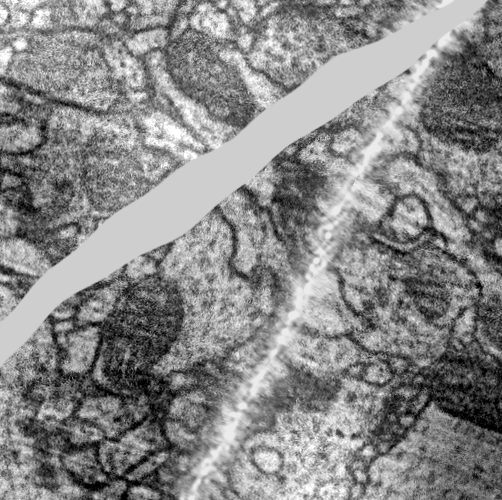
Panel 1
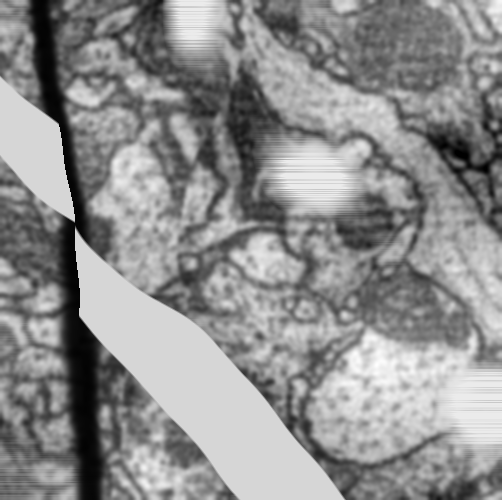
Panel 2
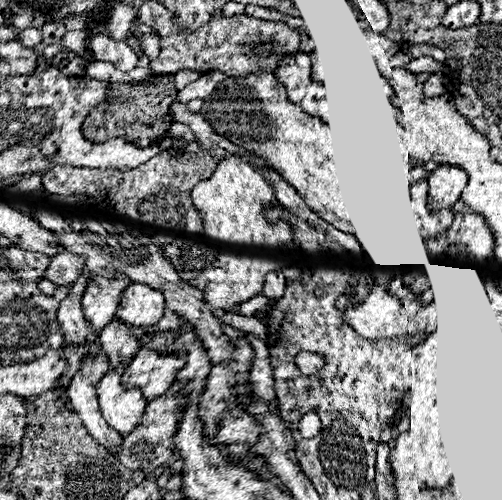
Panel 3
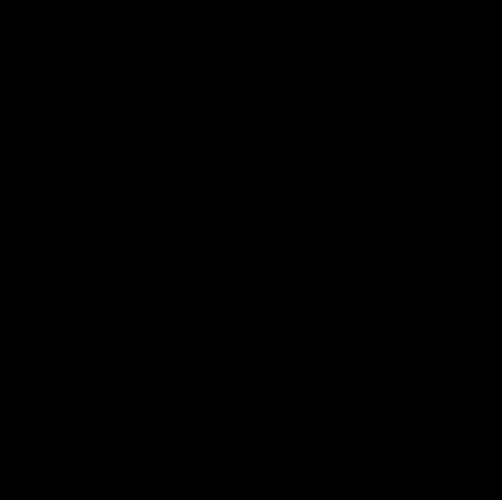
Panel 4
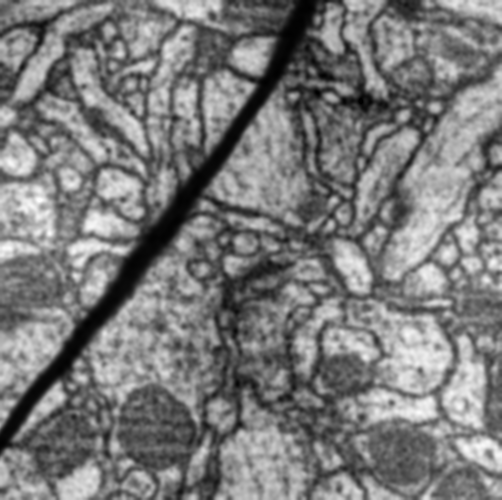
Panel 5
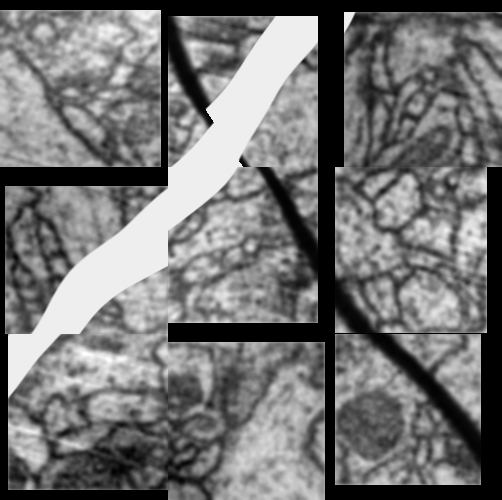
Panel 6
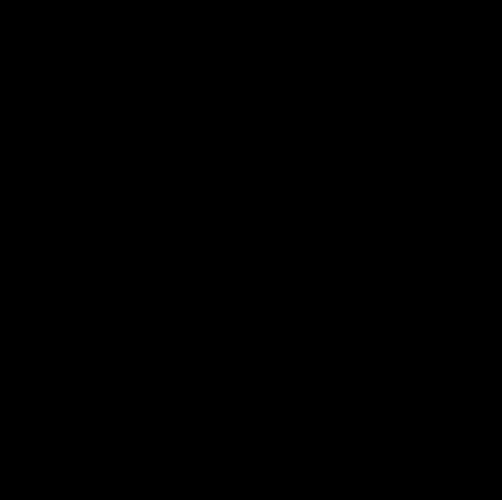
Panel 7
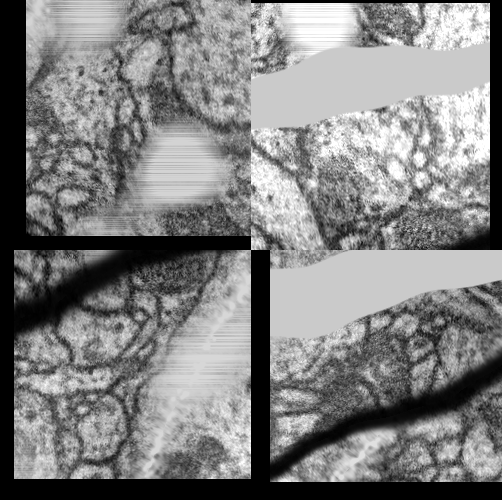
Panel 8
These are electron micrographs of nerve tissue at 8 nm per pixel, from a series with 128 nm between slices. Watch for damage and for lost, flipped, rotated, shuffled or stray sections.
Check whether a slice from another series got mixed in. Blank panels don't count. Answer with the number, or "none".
none

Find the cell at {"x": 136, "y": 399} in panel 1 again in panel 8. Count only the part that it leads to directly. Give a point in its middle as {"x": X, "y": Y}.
{"x": 95, "y": 340}

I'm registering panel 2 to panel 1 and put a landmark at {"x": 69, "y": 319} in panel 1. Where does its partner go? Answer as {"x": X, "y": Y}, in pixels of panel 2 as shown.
{"x": 39, "y": 297}

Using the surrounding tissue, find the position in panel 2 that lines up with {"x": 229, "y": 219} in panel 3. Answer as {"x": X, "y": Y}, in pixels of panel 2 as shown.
{"x": 144, "y": 169}

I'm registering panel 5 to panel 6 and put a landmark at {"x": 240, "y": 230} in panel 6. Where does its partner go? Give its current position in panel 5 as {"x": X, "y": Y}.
{"x": 291, "y": 224}

